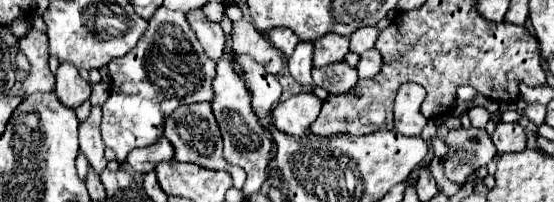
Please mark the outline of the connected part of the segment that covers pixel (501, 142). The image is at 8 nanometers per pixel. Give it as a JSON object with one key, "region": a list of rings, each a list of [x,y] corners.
{"region":[[[499,121],[493,133],[493,143],[497,147],[497,153],[509,153],[509,151],[521,151],[525,149],[525,131],[519,123],[503,123]]]}

